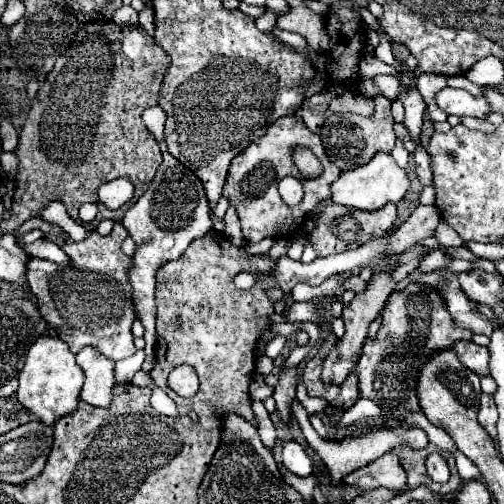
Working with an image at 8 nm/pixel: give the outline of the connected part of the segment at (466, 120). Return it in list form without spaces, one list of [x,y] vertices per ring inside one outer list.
[[[464,116],[461,118],[461,123],[470,129],[480,130],[485,133],[491,133],[494,131],[495,126],[478,118],[474,118],[471,116]]]

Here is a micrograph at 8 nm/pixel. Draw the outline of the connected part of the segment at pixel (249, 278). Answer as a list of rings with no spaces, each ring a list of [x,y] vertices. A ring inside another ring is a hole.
[[[237,273],[235,275],[235,287],[237,289],[250,289],[260,277],[265,277],[265,275],[259,275],[259,273]]]

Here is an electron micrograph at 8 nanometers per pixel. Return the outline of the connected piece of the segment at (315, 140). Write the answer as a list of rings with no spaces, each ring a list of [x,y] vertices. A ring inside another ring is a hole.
[[[285,115],[285,117],[277,119],[257,143],[251,143],[243,153],[239,153],[231,161],[227,181],[223,187],[223,197],[229,199],[231,207],[235,207],[239,221],[241,221],[241,231],[243,231],[243,237],[247,243],[259,243],[265,237],[289,239],[291,235],[295,235],[299,231],[301,223],[307,219],[307,213],[311,213],[321,201],[331,199],[331,183],[339,177],[339,173],[341,173],[341,169],[329,161],[329,157],[321,145],[321,137],[311,133],[303,125],[301,117]],[[295,145],[309,145],[313,149],[313,153],[323,163],[321,177],[311,181],[311,179],[303,179],[299,175],[297,167],[291,161],[291,151]],[[285,175],[297,175],[297,179],[303,183],[303,189],[305,189],[303,201],[295,207],[285,205],[281,195],[277,193],[277,183]]]

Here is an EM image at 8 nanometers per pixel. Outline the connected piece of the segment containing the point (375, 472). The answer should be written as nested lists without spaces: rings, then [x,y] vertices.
[[[385,453],[383,457],[371,461],[363,469],[357,469],[349,475],[343,477],[343,483],[357,489],[357,491],[367,491],[375,487],[387,487],[393,491],[403,489],[405,485],[405,471],[399,465],[399,459],[393,453]]]

